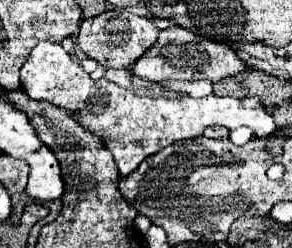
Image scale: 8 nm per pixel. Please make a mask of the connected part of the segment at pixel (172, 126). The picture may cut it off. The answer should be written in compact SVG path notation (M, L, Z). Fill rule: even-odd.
M38 43L28 61L22 65L22 89L30 99L44 99L56 107L68 111L84 129L98 135L104 147L114 155L120 175L130 175L146 157L162 151L178 139L190 139L202 135L206 127L222 125L226 129L238 129L242 125L252 127L254 137L264 137L276 131L276 123L270 113L262 109L246 109L236 97L208 95L202 99L184 97L180 101L136 97L134 93L118 87L106 79L90 79L84 67L72 59L60 43Z

